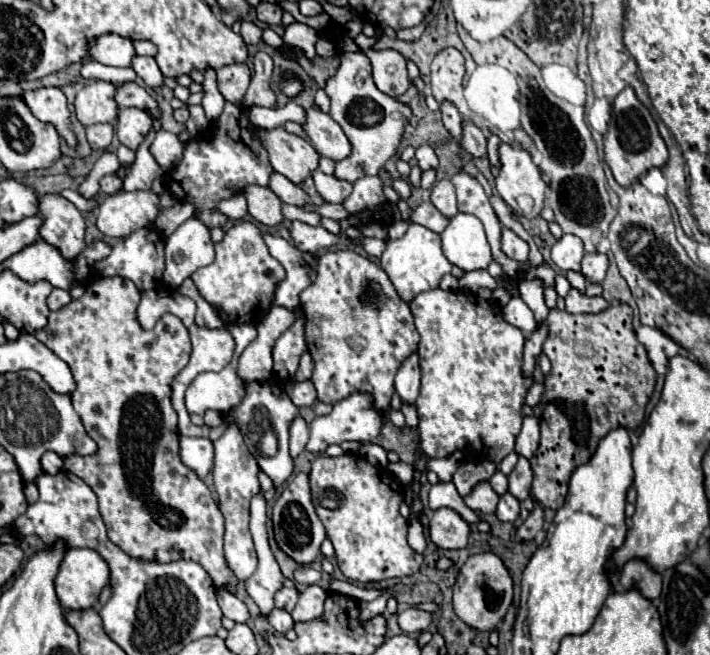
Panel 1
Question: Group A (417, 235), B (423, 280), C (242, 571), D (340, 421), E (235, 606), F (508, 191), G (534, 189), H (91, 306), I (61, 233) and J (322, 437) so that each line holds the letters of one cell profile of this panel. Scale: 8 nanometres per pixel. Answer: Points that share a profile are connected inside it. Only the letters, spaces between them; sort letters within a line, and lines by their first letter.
A B
C
D J
E
F G
H
I

